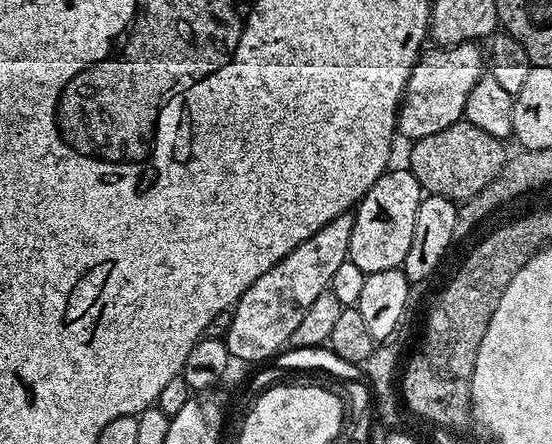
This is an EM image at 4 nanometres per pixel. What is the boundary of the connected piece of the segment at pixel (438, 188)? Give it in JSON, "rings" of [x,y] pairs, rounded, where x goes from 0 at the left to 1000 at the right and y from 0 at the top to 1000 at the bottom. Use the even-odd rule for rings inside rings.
{"rings":[[[837,268],[821,284],[806,284],[806,293],[792,293],[792,302],[777,302],[777,311],[750,318],[743,327],[741,376],[768,435],[837,455],[879,428],[908,392],[922,358],[922,342],[911,331],[913,318]]]}

